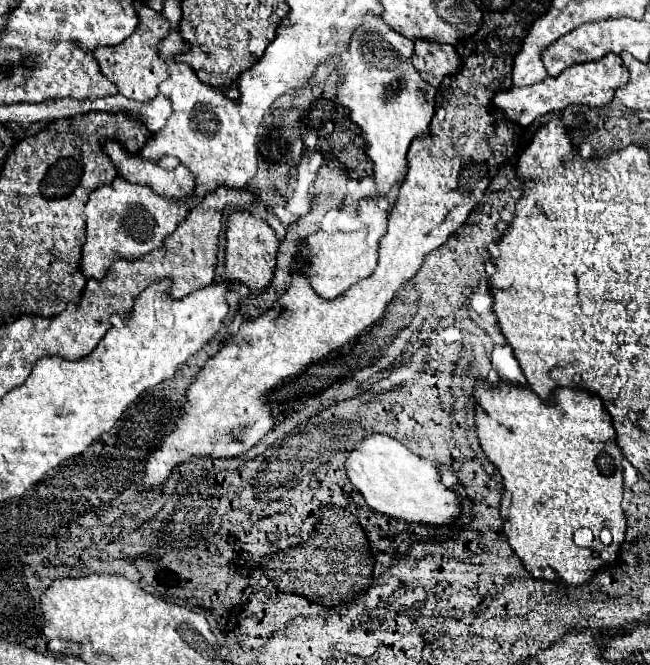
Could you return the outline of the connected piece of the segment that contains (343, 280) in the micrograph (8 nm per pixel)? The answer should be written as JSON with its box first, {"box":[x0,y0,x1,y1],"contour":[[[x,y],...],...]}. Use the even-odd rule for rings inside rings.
{"box":[305,194,389,298],"contour":[[[375,194],[375,196],[359,200],[357,218],[365,224],[365,228],[355,230],[355,232],[335,232],[335,234],[321,232],[321,234],[313,234],[305,240],[305,246],[307,246],[305,258],[311,258],[311,254],[313,254],[313,258],[317,258],[317,264],[307,260],[305,274],[307,274],[313,290],[321,298],[341,296],[355,282],[371,276],[377,266],[377,248],[379,248],[379,240],[385,236],[389,212],[379,208],[379,198]],[[311,240],[317,240],[317,242],[311,242]]]}

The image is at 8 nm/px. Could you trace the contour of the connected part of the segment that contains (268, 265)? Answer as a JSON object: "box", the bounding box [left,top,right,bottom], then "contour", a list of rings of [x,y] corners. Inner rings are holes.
{"box":[225,210,279,294],"contour":[[[237,210],[229,216],[227,220],[227,230],[225,230],[225,274],[229,280],[239,280],[247,284],[253,294],[261,292],[265,286],[269,286],[273,272],[275,272],[275,254],[279,240],[275,236],[275,230],[255,214],[247,210]]]}

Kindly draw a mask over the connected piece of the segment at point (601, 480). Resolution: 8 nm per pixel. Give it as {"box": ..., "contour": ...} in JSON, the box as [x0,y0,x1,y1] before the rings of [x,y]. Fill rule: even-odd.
{"box":[471,378,625,586],"contour":[[[483,378],[475,380],[471,398],[475,400],[475,432],[481,450],[503,478],[503,532],[511,548],[523,560],[527,572],[535,578],[579,586],[585,584],[601,566],[615,562],[619,544],[625,538],[625,516],[621,508],[621,450],[615,442],[613,420],[603,408],[601,398],[579,388],[555,388],[551,400],[545,402],[527,386],[513,382],[497,382],[495,386],[489,386]],[[581,526],[593,530],[595,540],[591,548],[579,548],[573,542],[573,532]],[[603,528],[609,528],[613,536],[609,546],[603,546],[599,538]]]}

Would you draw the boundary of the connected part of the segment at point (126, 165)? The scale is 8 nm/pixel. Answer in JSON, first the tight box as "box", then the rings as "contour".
{"box":[105,142,195,198],"contour":[[[107,142],[105,152],[117,164],[119,174],[133,184],[151,186],[157,194],[165,198],[183,198],[193,194],[195,178],[181,164],[175,170],[163,170],[157,164],[151,164],[137,156],[127,154],[119,142]]]}

